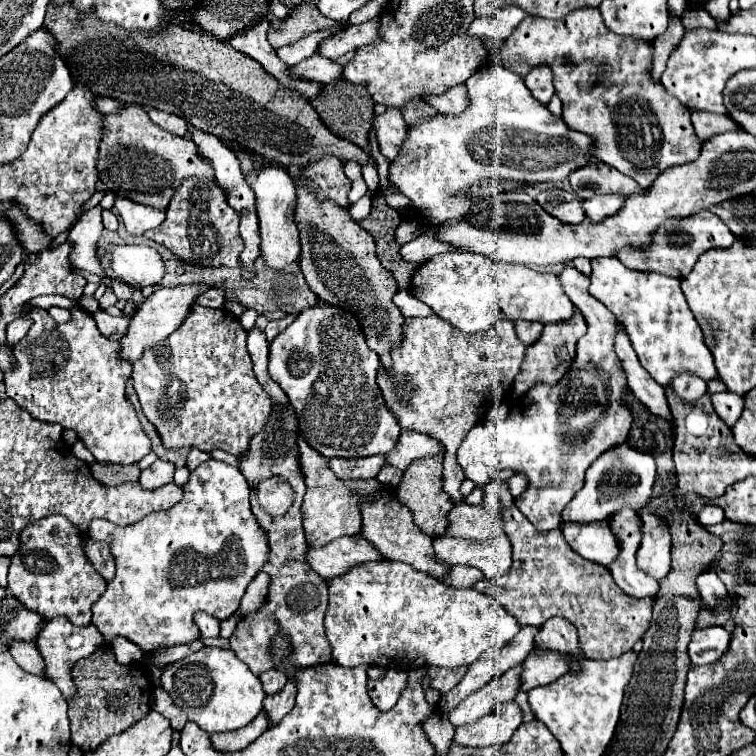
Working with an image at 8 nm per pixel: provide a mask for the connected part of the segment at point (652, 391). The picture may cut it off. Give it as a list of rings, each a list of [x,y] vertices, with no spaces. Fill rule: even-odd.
[[[619,331],[617,337],[615,337],[615,351],[619,355],[619,359],[623,361],[623,369],[627,373],[627,381],[629,381],[629,387],[631,387],[631,393],[635,395],[635,399],[649,407],[649,411],[657,417],[663,417],[663,419],[669,419],[671,427],[673,427],[673,419],[671,419],[671,411],[667,407],[667,399],[665,399],[665,391],[661,385],[653,383],[653,379],[647,375],[647,371],[641,367],[631,343],[629,343],[629,337],[625,331]]]

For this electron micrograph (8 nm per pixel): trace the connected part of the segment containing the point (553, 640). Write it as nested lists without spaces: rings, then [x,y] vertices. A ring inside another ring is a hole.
[[[553,617],[545,621],[533,639],[533,651],[557,651],[567,657],[569,671],[581,671],[585,655],[577,643],[577,631],[567,619]]]

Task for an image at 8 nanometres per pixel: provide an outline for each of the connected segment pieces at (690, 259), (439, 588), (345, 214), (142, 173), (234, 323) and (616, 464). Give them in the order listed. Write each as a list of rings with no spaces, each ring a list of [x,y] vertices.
[[[699,211],[697,215],[689,215],[689,219],[671,219],[669,223],[665,223],[665,227],[657,227],[649,251],[633,251],[625,247],[625,251],[617,253],[617,259],[637,271],[655,271],[683,279],[691,273],[699,255],[711,251],[713,247],[731,247],[733,239],[733,233],[717,215],[713,215],[711,211]]]
[[[369,561],[349,569],[349,573],[333,577],[327,581],[329,585],[329,607],[325,615],[325,633],[329,643],[333,645],[333,663],[343,667],[357,665],[379,665],[379,667],[397,667],[397,669],[417,669],[429,667],[431,687],[439,689],[443,695],[451,691],[467,667],[479,659],[479,655],[491,647],[503,647],[513,639],[519,631],[517,621],[489,595],[479,593],[477,589],[451,589],[441,581],[433,579],[427,573],[413,569],[401,561]]]
[[[295,177],[295,183],[295,223],[301,241],[299,267],[311,291],[321,301],[351,311],[365,331],[367,345],[379,355],[381,365],[385,369],[391,369],[391,351],[401,341],[401,323],[405,323],[403,313],[393,303],[393,295],[399,291],[397,281],[393,279],[393,275],[389,275],[389,271],[383,269],[381,261],[377,259],[373,237],[351,219],[349,211],[341,209],[333,201],[317,201],[303,179]]]
[[[121,105],[119,113],[103,115],[97,171],[99,181],[107,191],[161,209],[169,205],[173,191],[185,177],[215,179],[213,169],[197,155],[193,143],[189,143],[187,137],[175,137],[157,127],[141,105]]]
[[[193,305],[187,321],[175,333],[157,343],[157,347],[149,347],[143,357],[133,363],[131,379],[135,393],[145,417],[159,431],[165,449],[197,447],[207,453],[223,449],[231,455],[243,455],[249,449],[251,437],[259,433],[269,419],[271,399],[253,373],[245,341],[247,331],[233,313]]]
[[[619,443],[617,447],[605,451],[601,459],[589,465],[589,469],[585,471],[585,483],[581,491],[577,491],[577,495],[569,501],[569,505],[563,511],[563,521],[573,523],[591,523],[599,519],[605,521],[625,507],[633,507],[633,511],[639,513],[651,499],[651,489],[655,481],[657,465],[653,463],[653,457],[647,453],[633,451],[629,443]]]

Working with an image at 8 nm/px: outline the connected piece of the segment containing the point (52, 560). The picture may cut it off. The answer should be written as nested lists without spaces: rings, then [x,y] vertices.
[[[49,515],[45,519],[39,519],[39,521],[25,525],[25,531],[21,531],[19,541],[21,541],[21,545],[17,549],[17,555],[11,557],[11,565],[9,565],[9,589],[11,589],[11,593],[27,609],[37,611],[39,615],[45,615],[45,619],[53,619],[57,615],[63,615],[77,627],[89,625],[91,623],[91,605],[103,595],[107,581],[89,563],[85,549],[83,549],[83,545],[85,545],[83,533],[77,531],[77,527],[73,527],[73,523],[69,523],[69,519],[65,519],[63,515]]]

